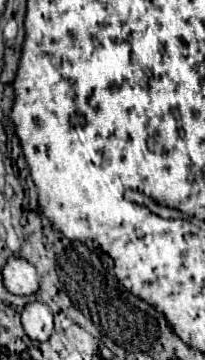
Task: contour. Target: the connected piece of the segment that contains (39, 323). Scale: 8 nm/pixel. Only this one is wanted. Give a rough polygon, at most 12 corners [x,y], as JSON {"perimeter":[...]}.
{"perimeter":[[24,305],[22,327],[30,339],[46,341],[54,331],[50,307]]}

